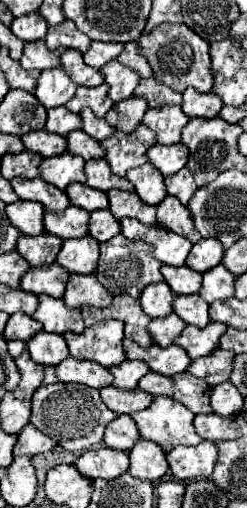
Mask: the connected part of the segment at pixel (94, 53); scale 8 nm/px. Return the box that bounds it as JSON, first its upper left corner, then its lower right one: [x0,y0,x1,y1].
[84,41,124,69]

